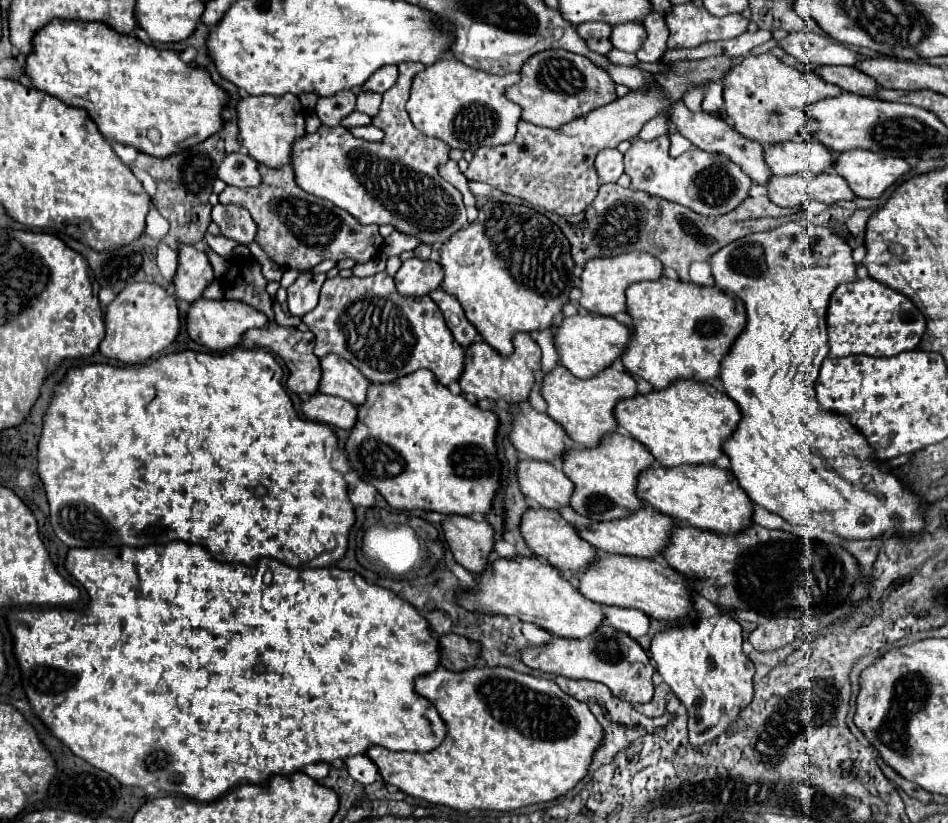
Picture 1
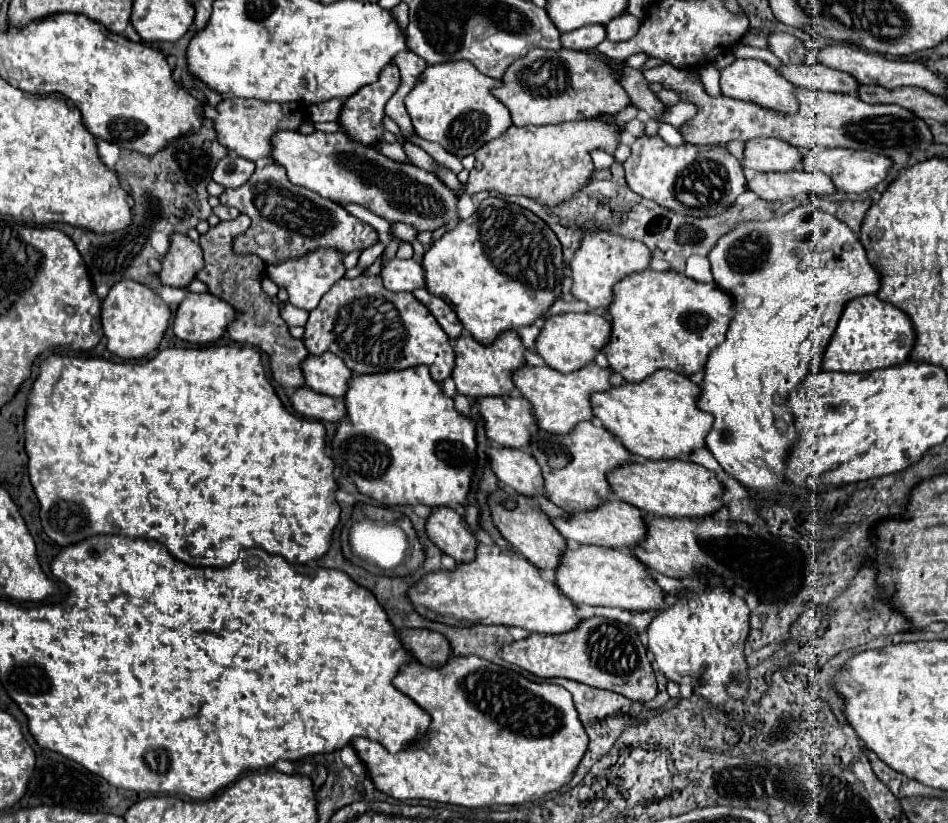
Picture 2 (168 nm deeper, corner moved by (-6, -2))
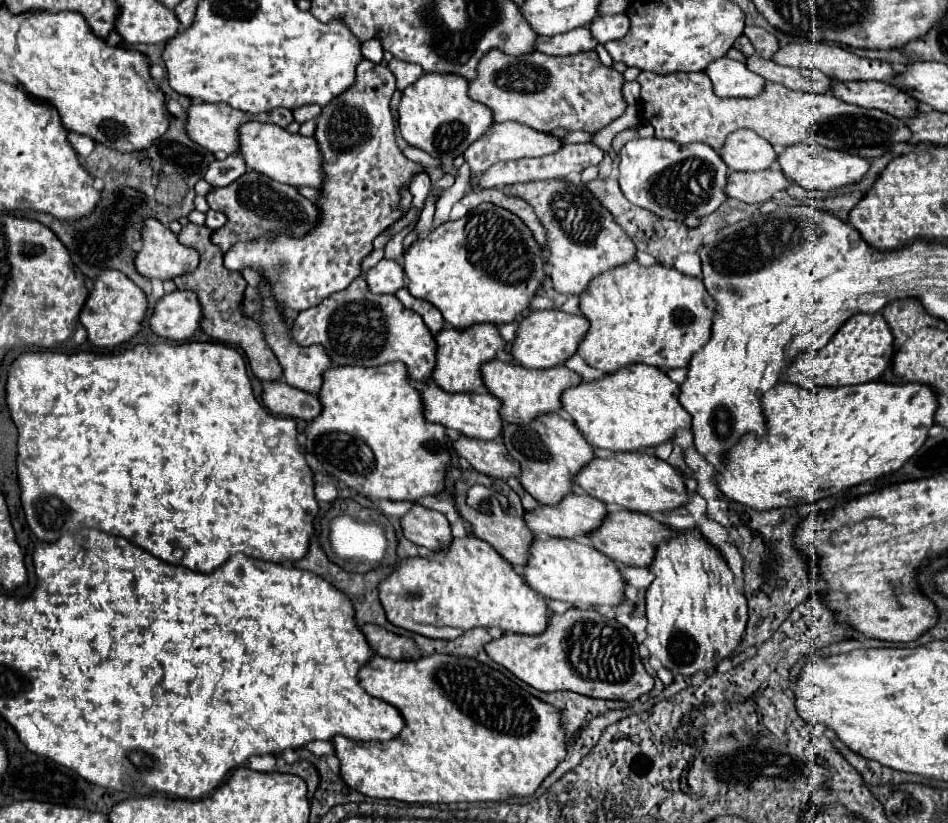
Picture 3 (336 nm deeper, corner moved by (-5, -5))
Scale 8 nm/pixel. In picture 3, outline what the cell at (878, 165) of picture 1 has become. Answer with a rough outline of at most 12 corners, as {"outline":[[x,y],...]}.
{"outline":[[821,145],[787,147],[783,173],[805,189],[859,183],[869,161]]}

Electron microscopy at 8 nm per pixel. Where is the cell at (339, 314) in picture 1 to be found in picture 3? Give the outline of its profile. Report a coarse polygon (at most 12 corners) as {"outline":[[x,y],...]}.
{"outline":[[363,277],[293,321],[333,365],[433,375],[437,341]]}

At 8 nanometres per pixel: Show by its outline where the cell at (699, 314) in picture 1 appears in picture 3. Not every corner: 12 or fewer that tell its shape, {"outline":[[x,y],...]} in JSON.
{"outline":[[637,261],[579,297],[595,369],[687,367],[713,307],[701,279]]}

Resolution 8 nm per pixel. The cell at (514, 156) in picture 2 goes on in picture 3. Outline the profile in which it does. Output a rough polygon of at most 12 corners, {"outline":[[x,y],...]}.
{"outline":[[493,123],[463,153],[473,183],[495,163],[563,147],[551,133]]}

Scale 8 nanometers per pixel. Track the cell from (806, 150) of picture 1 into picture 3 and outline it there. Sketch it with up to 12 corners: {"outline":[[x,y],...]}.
{"outline":[[749,129],[731,133],[719,155],[731,171],[777,165],[773,145]]}

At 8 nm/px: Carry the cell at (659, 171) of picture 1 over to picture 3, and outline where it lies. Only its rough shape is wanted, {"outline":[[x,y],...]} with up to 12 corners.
{"outline":[[705,143],[623,145],[623,195],[661,219],[705,217],[727,199]]}

